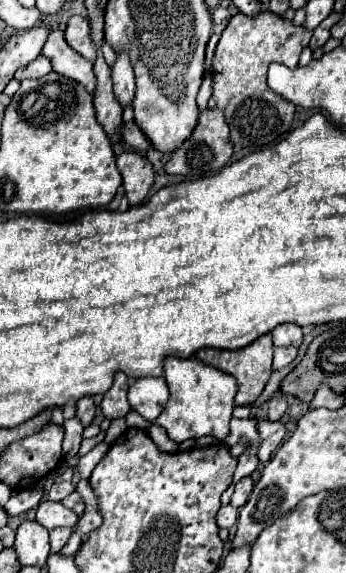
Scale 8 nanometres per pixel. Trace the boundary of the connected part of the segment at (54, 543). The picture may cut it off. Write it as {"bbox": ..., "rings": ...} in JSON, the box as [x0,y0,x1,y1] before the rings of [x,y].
{"bbox":[50,528,72,552],"rings":[[[54,528],[54,530],[50,530],[52,552],[60,552],[66,546],[66,542],[68,542],[70,536],[72,536],[72,530],[70,528]]]}

